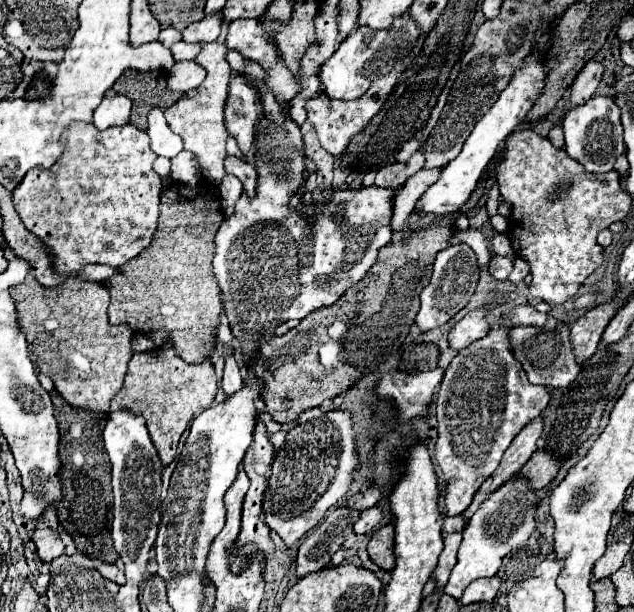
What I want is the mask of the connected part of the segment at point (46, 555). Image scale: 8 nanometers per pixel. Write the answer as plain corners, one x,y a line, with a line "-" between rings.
49,527
37,529
31,539
33,539
35,547
37,547
37,555
45,563
51,563
55,557
59,557
59,555
65,553
65,545
61,541
61,535
57,531
51,531

